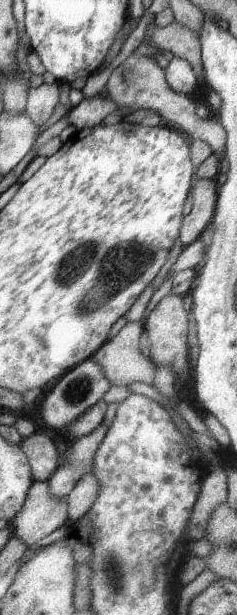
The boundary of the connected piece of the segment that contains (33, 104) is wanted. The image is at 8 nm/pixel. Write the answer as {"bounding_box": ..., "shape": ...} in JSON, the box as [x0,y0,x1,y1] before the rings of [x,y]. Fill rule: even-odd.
{"bounding_box":[27,80,60,126],"shape":[[[52,80],[40,87],[29,89],[27,115],[36,123],[36,126],[46,122],[48,115],[52,113],[54,105],[58,103],[58,87],[60,82]]]}

